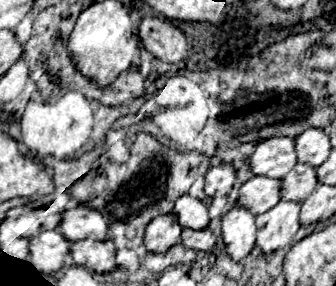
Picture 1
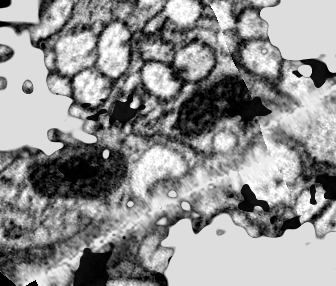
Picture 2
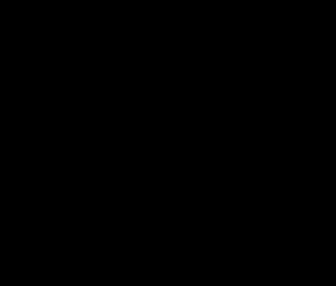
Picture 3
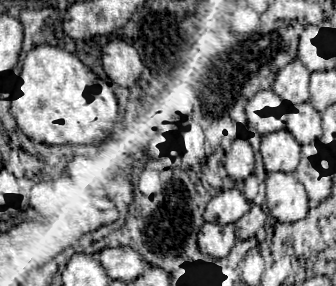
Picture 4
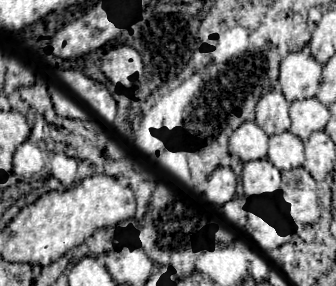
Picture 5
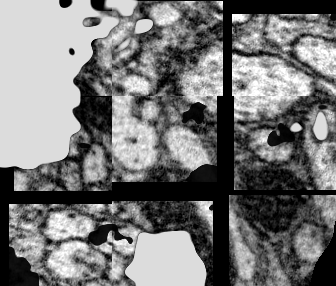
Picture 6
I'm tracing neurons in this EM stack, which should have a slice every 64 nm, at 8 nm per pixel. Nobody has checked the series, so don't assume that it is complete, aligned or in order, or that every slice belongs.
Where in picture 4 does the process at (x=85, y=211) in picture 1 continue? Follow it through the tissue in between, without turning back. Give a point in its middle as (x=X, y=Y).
(x=120, y=263)

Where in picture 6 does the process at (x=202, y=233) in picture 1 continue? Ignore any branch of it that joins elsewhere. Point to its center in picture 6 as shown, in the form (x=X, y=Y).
(x=70, y=173)

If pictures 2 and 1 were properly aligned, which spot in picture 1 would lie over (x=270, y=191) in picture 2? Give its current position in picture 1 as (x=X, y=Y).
(x=65, y=118)

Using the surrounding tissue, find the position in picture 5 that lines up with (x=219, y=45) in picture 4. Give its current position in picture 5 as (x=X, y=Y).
(x=212, y=66)

